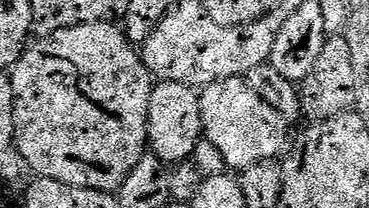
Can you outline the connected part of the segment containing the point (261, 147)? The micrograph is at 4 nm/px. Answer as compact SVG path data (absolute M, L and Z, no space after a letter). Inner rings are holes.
M236 76L207 84L199 92L201 131L204 139L207 144L209 140L210 146L225 159L226 166L234 170L255 166L255 162L276 160L286 147L287 123L282 117L278 118L277 126L267 126L267 130L259 130L259 126L249 126L247 116L259 106L259 98L262 95L258 89L253 89L249 82L248 79ZM281 147L283 147L282 152Z

